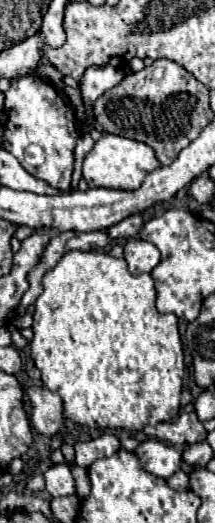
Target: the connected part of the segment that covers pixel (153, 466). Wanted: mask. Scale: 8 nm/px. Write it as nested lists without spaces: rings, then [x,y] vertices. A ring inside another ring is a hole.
[[[158,438],[144,440],[134,450],[134,454],[150,474],[160,478],[170,478],[174,472],[180,470],[180,464],[182,464],[180,450],[176,450],[172,444],[166,444],[164,440],[158,440]]]

